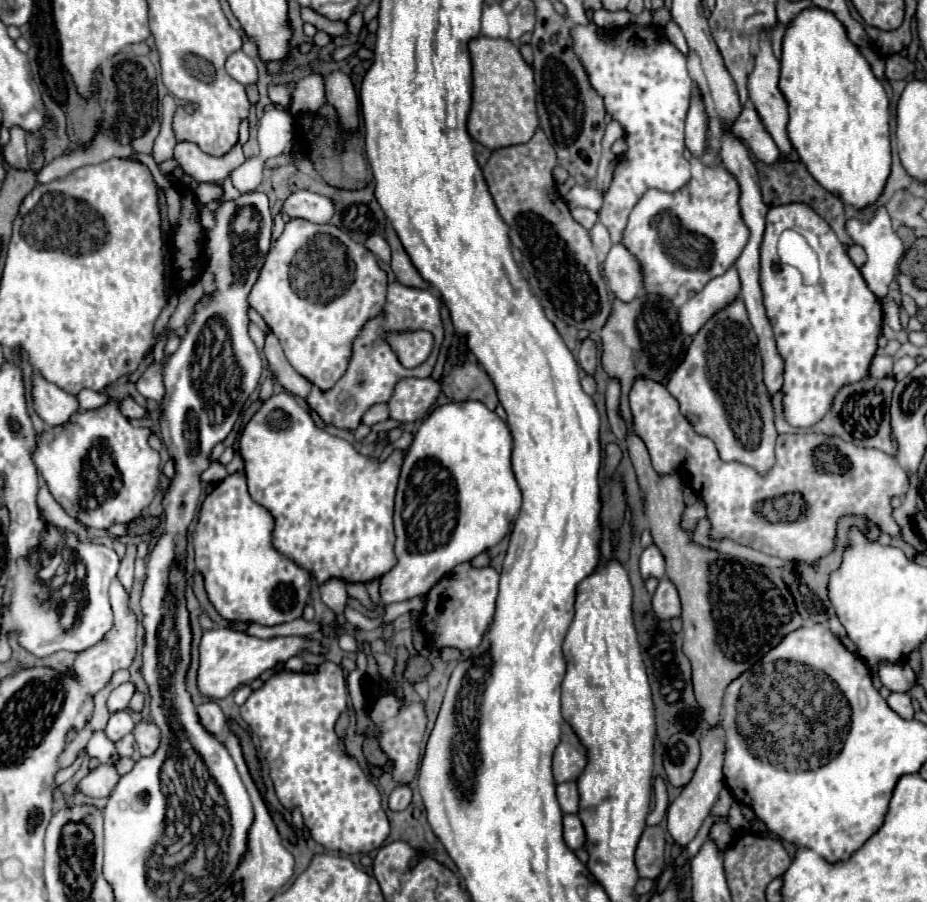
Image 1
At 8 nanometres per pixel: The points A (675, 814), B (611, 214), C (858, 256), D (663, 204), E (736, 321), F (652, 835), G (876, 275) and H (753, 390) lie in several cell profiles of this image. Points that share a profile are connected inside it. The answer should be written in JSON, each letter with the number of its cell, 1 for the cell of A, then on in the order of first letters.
{"A":1,"B":2,"C":3,"D":4,"E":5,"F":6,"G":7,"H":5}

